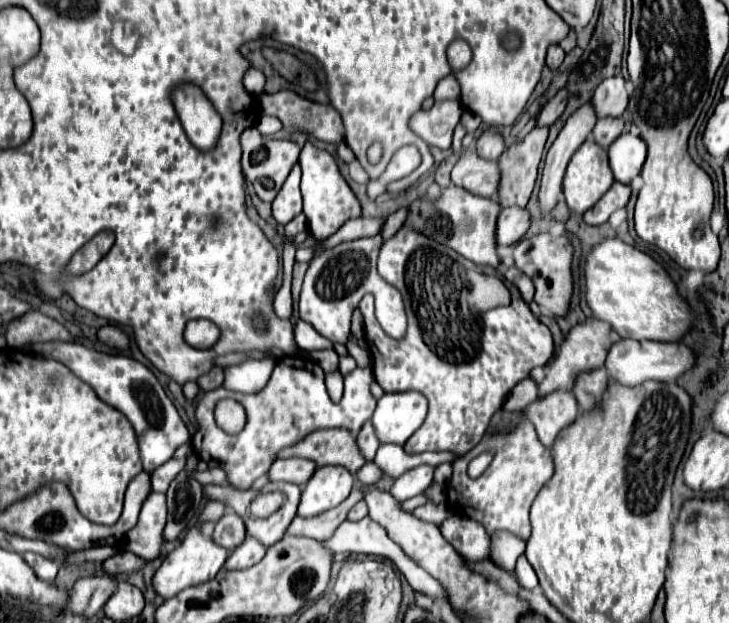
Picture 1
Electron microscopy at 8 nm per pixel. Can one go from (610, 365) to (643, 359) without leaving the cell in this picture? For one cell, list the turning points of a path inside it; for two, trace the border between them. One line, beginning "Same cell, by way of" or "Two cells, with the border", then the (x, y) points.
Same cell, by way of (627, 363)

